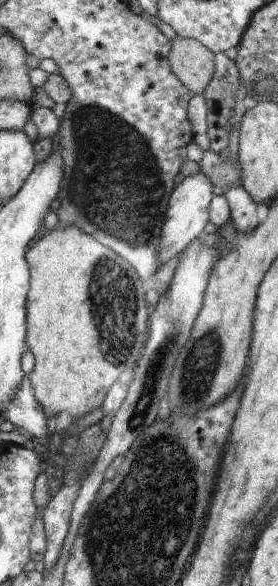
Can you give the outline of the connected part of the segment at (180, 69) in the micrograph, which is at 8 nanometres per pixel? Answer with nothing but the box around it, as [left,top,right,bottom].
[168,35,214,95]

